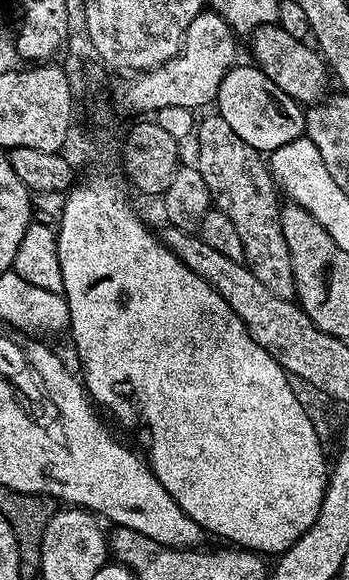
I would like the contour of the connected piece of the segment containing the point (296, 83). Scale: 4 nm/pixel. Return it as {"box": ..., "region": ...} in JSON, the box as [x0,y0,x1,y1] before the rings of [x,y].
{"box":[249,23,328,106],"region":[[[277,23],[265,24],[255,28],[249,40],[251,46],[254,47],[253,63],[261,68],[264,74],[268,74],[268,78],[272,78],[272,82],[276,82],[276,86],[280,86],[280,90],[284,94],[288,94],[303,106],[309,106],[327,95],[326,76],[328,80],[328,69],[326,62],[306,40],[292,38],[292,34],[288,34],[288,30],[278,27]]]}

